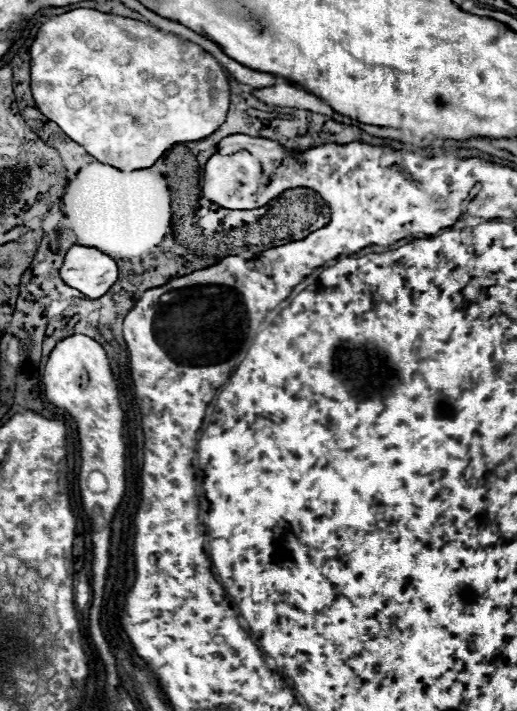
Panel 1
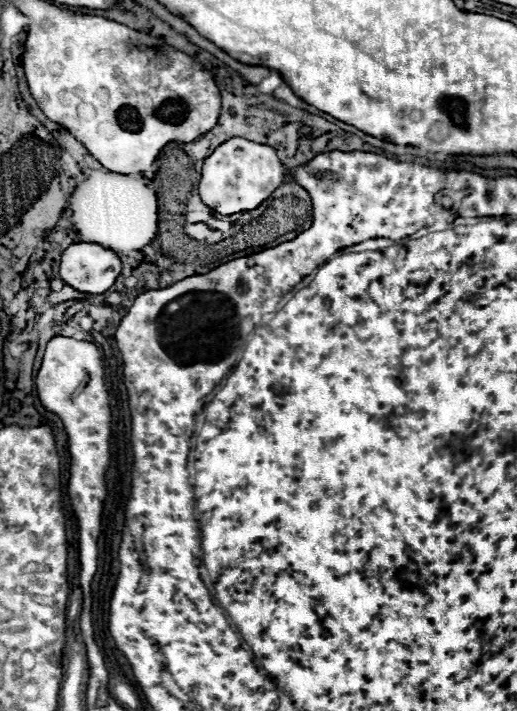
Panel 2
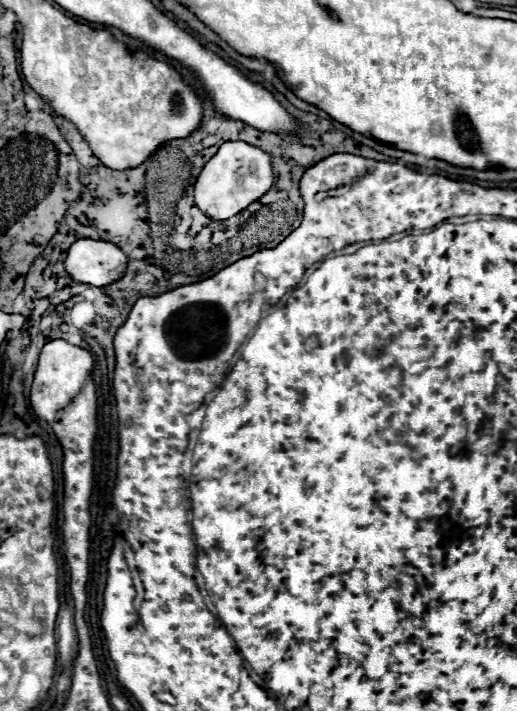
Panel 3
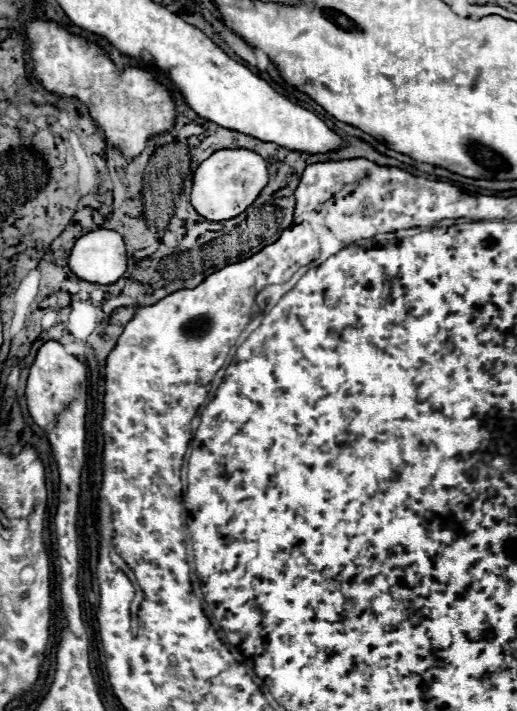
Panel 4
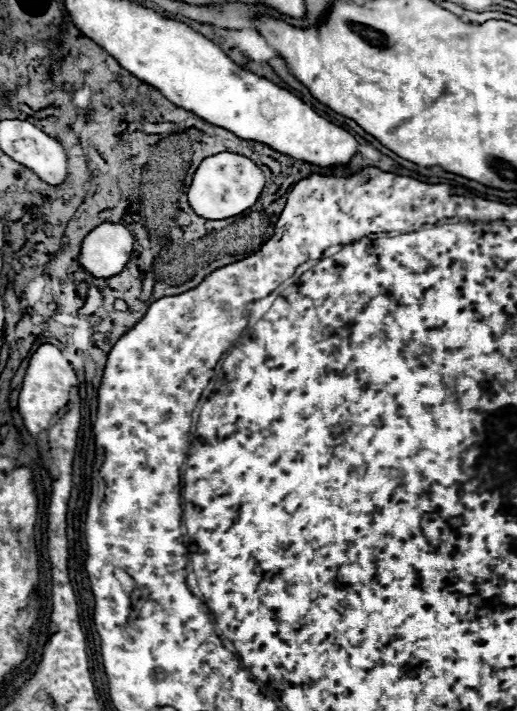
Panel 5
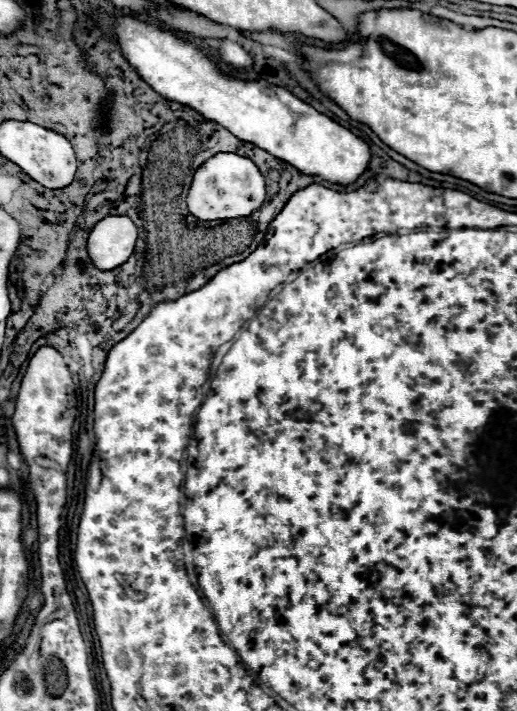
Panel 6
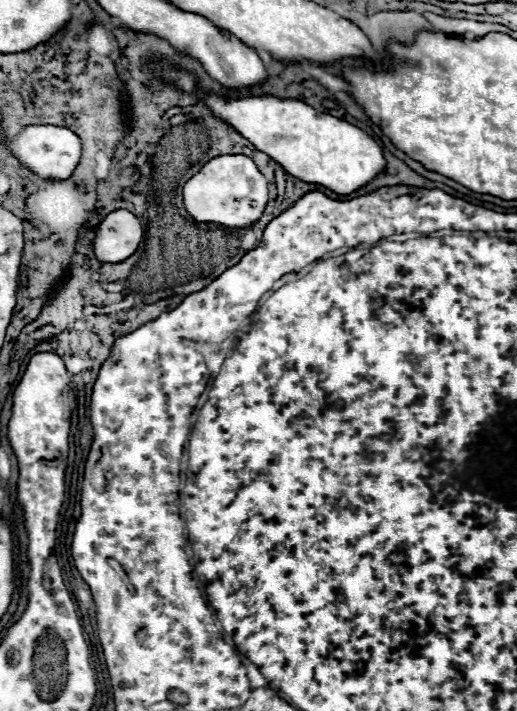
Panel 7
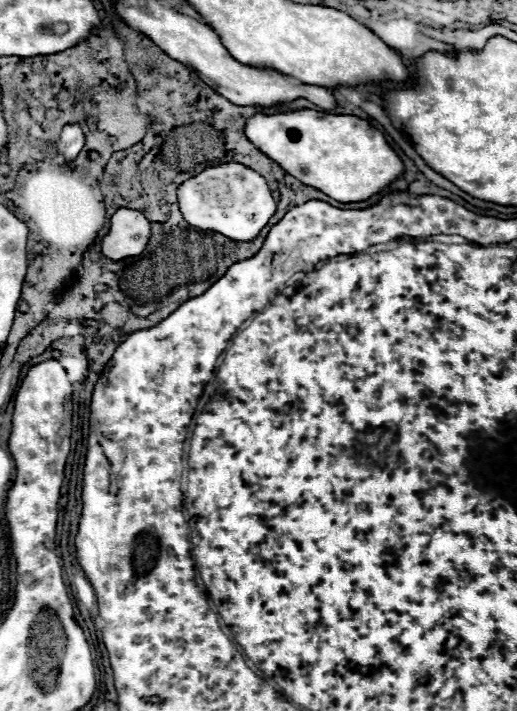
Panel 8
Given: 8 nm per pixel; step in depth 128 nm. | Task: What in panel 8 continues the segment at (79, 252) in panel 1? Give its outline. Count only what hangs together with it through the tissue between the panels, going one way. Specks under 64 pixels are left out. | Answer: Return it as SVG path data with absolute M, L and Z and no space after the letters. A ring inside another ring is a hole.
M120 208L110 218L110 230L102 238L102 254L112 260L138 256L150 238L150 222L142 212Z

